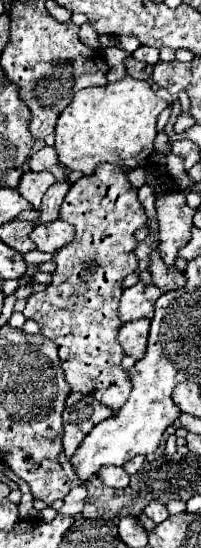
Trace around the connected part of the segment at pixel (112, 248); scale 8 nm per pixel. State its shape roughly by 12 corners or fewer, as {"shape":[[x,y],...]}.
{"shape":[[117,164],[71,184],[75,240],[23,314],[57,344],[73,392],[115,412],[133,232],[147,222]]}

